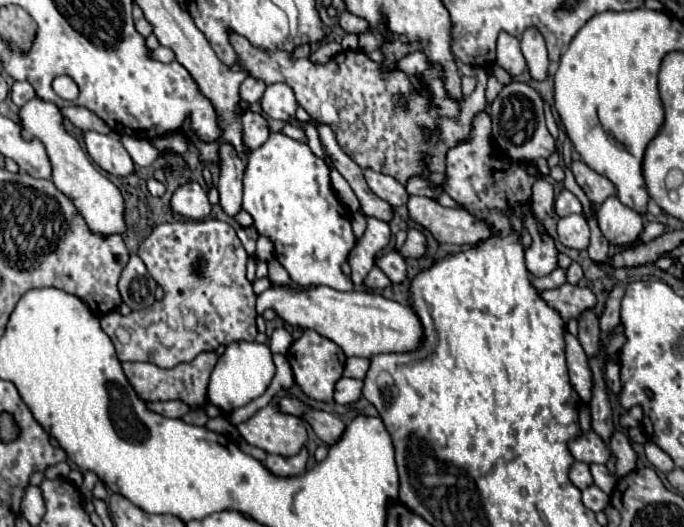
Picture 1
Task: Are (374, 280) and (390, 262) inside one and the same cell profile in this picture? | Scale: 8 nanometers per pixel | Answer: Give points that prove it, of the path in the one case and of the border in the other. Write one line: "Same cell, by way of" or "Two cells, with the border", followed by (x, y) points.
Two cells, with the border (375, 266), (379, 267), (379, 269), (381, 269), (381, 271), (385, 273), (385, 275), (392, 281), (392, 283)

